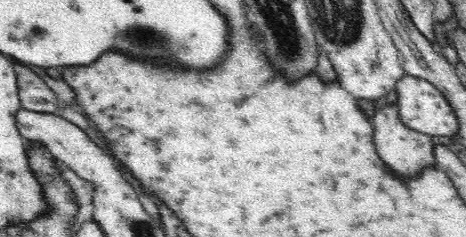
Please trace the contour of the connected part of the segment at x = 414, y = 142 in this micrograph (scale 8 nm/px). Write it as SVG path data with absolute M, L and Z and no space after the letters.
M385 105L377 109L369 108L368 114L374 127L374 142L379 157L393 171L401 175L416 174L423 167L432 167L439 169L436 162L436 142L430 135L415 131L407 127L400 118L398 106Z

